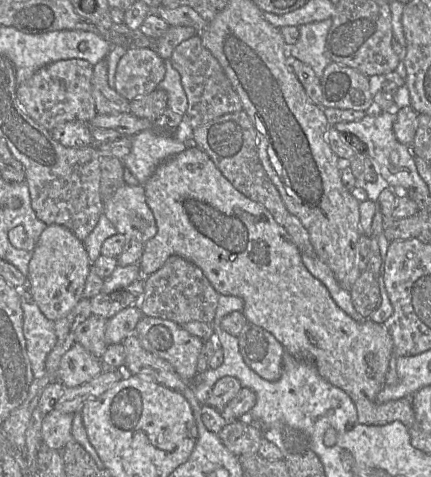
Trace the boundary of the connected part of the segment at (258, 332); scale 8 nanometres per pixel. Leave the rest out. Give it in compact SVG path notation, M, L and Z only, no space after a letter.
M248 323L237 339L243 361L252 371L268 381L280 378L285 349L271 333Z

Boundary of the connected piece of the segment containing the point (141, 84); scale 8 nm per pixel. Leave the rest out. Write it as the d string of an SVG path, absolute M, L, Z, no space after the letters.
M128 48L117 65L114 90L132 101L157 89L165 72L164 60L154 50Z

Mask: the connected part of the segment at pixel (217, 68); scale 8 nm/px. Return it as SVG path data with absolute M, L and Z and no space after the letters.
M195 35L181 42L174 49L169 61L180 74L181 84L188 101L182 126L195 129L225 114L243 110L237 92L232 87L219 62L202 45L200 35Z

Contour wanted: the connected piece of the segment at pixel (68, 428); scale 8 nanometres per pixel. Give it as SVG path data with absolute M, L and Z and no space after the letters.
M52 411L44 416L41 437L42 444L54 450L62 450L72 437L73 414Z

